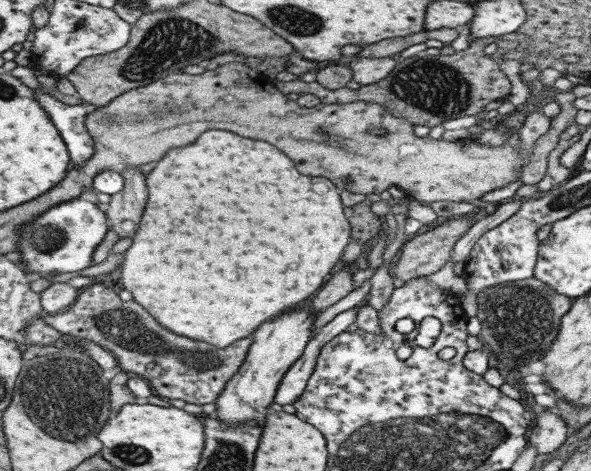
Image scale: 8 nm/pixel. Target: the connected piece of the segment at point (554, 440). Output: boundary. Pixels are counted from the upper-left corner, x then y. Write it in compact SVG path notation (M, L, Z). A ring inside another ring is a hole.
M535 408L535 425L530 429L528 443L535 446L537 454L549 454L565 443L565 421L551 409Z

